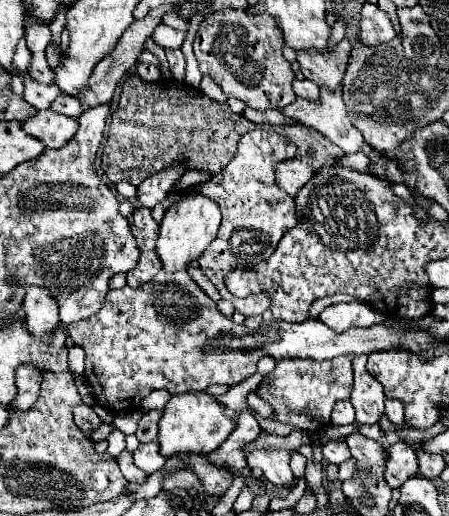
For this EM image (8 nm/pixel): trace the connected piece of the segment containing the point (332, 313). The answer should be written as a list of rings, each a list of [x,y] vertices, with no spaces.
[[[356,301],[328,305],[318,315],[318,319],[336,333],[342,333],[350,327],[370,327],[370,325],[384,321],[384,317],[380,313],[374,313],[374,309],[370,309],[368,305],[356,303]]]

